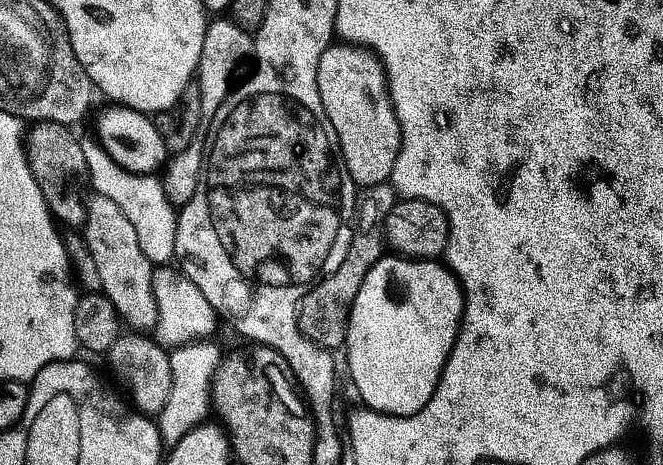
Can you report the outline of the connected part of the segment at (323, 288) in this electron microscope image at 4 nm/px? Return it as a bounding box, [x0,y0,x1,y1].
[298,183,398,352]

